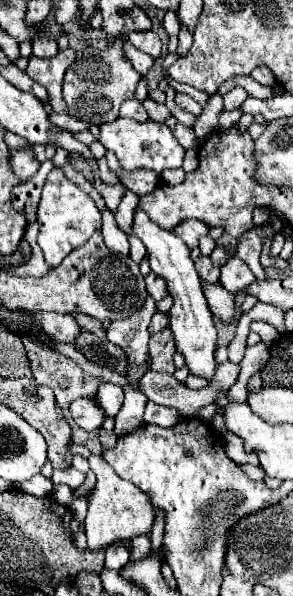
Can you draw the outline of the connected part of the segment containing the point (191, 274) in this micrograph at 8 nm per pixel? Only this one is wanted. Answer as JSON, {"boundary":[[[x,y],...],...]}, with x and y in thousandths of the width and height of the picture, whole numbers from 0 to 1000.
{"boundary":[[[498,357],[457,361],[451,391],[464,398],[478,398],[478,404],[498,411],[498,424],[505,424],[519,455],[573,475],[573,492],[594,502],[594,512],[580,518],[580,552],[601,565],[601,586],[628,596],[648,626],[724,636],[730,619],[737,619],[737,606],[730,606],[737,549],[724,542],[724,525],[717,525],[703,498],[689,492],[689,478],[683,478],[683,465],[662,451],[662,438],[648,435],[648,418],[594,391],[560,388],[532,374],[519,374],[498,364]]]}

